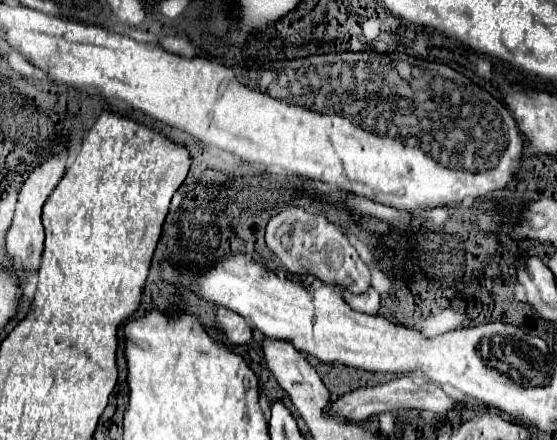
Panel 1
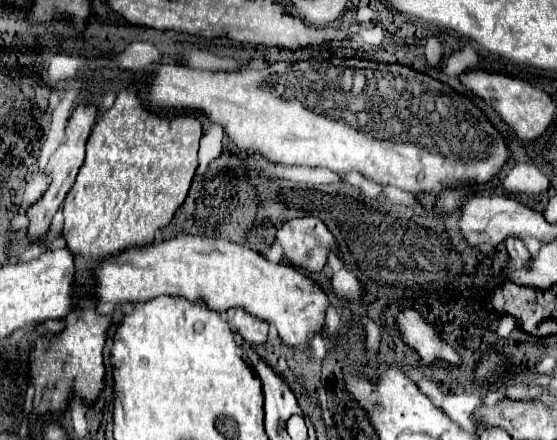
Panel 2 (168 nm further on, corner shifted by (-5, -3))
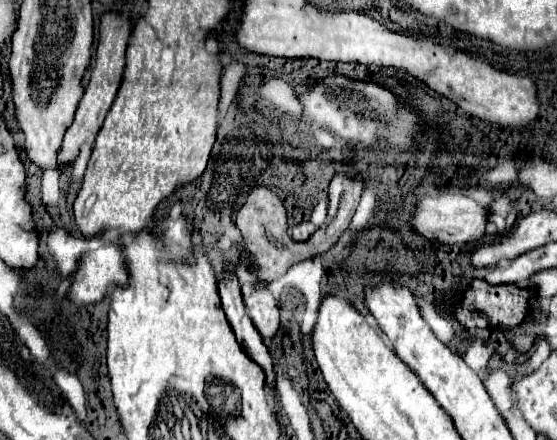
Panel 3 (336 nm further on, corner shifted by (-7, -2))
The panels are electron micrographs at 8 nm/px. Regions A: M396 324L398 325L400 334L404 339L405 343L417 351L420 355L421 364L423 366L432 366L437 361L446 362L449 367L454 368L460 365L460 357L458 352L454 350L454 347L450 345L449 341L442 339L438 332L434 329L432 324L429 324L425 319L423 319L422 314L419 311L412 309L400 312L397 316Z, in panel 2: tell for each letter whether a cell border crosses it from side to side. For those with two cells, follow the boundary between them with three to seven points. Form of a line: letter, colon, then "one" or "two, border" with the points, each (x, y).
A: one

